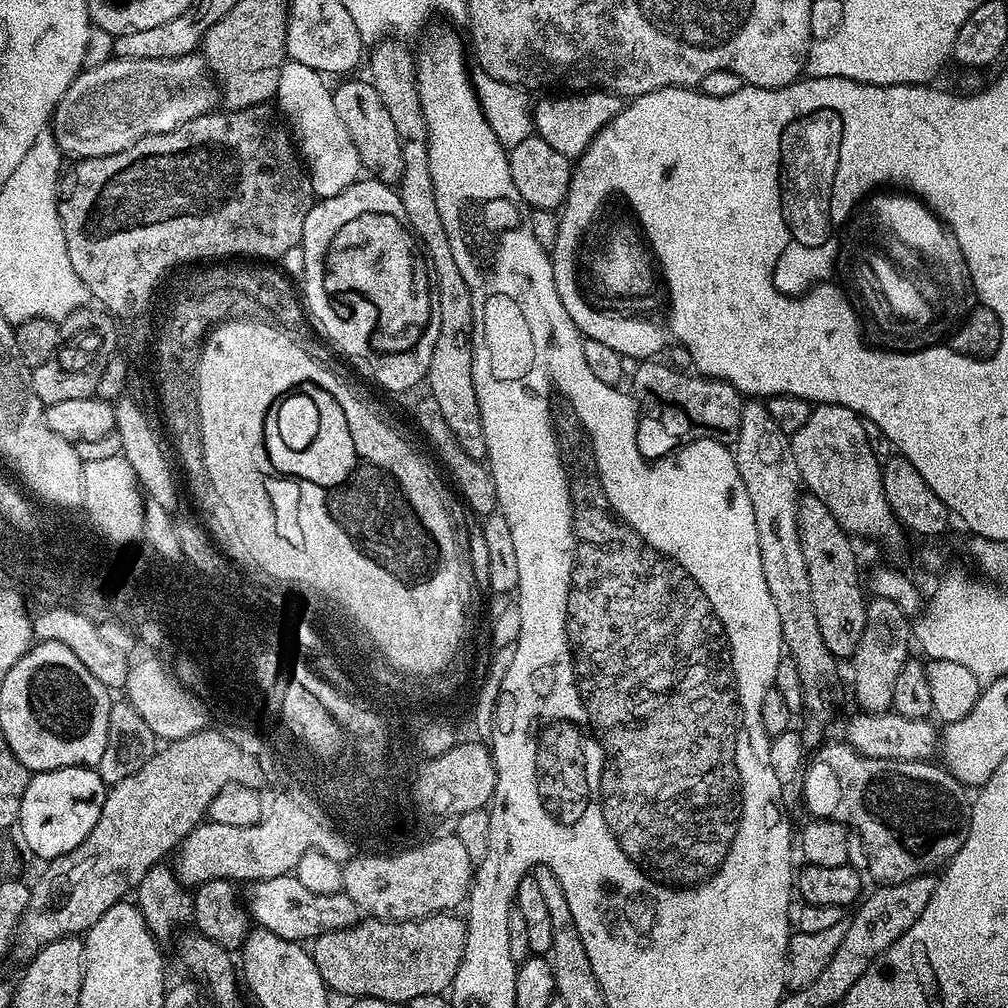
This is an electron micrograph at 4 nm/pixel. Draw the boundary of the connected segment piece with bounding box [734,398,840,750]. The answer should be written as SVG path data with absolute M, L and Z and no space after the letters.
M752 398L745 403L742 410L742 426L738 430L738 438L734 445L734 455L738 474L742 478L742 486L746 486L746 494L750 494L750 506L754 506L754 526L758 530L758 550L762 554L762 574L766 574L766 586L770 586L770 594L774 598L774 606L778 606L778 618L782 622L784 647L790 653L800 680L801 694L804 696L803 711L809 712L808 721L802 727L805 749L816 750L821 747L820 739L824 736L823 720L832 712L836 704L836 683L840 680L840 672L836 669L837 657L826 650L826 642L822 642L822 630L818 626L818 618L814 614L814 598L810 598L810 578L806 570L806 558L802 558L802 542L798 542L798 522L800 521L800 498L802 481L798 462L794 458L792 441L770 418L767 403Z

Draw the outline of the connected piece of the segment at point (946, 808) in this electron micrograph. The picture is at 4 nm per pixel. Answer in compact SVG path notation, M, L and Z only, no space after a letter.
M847 742L841 743L840 753L833 764L832 752L827 746L821 747L813 756L816 757L807 761L802 772L804 804L813 808L819 819L837 820L862 838L864 852L868 856L867 875L873 876L877 885L901 884L910 878L935 873L943 869L954 854L958 854L958 850L962 850L962 842L966 842L968 833L970 796L964 793L967 792L965 785L955 780L947 768L928 760L861 756Z

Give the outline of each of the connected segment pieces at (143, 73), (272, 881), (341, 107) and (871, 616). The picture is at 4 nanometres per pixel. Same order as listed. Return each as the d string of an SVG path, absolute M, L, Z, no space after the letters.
M203 55L173 60L111 59L85 67L54 110L50 131L65 157L89 160L118 154L144 136L172 132L182 122L217 107L218 84Z
M294 874L280 877L254 880L243 890L242 896L246 901L249 917L265 932L278 934L278 938L311 942L321 932L333 932L350 928L361 919L360 907L347 896L343 890L326 894L314 894L298 882Z
M352 78L341 79L344 81L332 88L334 110L338 110L338 118L342 118L342 126L346 126L346 134L350 134L354 150L358 150L363 171L383 184L395 185L402 174L402 150L398 147L394 122L391 121L386 106L382 106L382 98L378 98L378 90L374 90L371 79L348 79Z
M881 596L868 600L866 630L862 630L862 638L858 642L856 652L850 657L852 688L856 691L861 713L887 712L891 709L894 682L898 679L902 665L910 659L908 643L911 645L913 640L913 621L909 613L904 612L902 606L898 606L898 602L890 602Z

